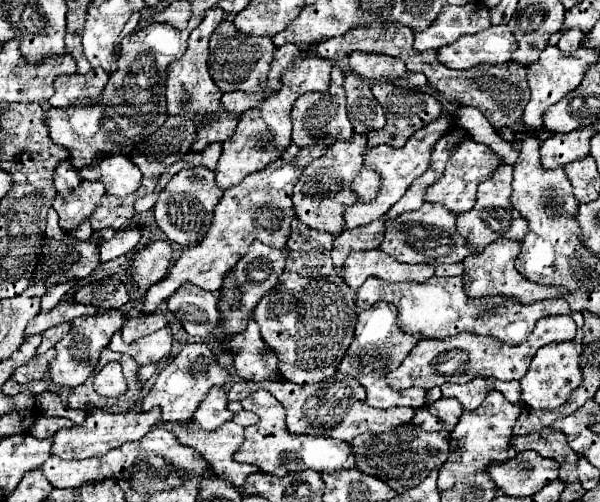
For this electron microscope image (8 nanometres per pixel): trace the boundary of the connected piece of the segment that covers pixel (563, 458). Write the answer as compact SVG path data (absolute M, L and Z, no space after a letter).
M545 428L545 430L539 430L539 432L527 434L527 436L517 436L513 440L513 448L517 452L521 452L521 450L535 450L541 456L559 460L561 462L559 478L565 484L571 484L571 482L577 480L577 474L575 474L577 454L575 454L575 450L571 450L571 446L567 442L567 436L561 430Z

